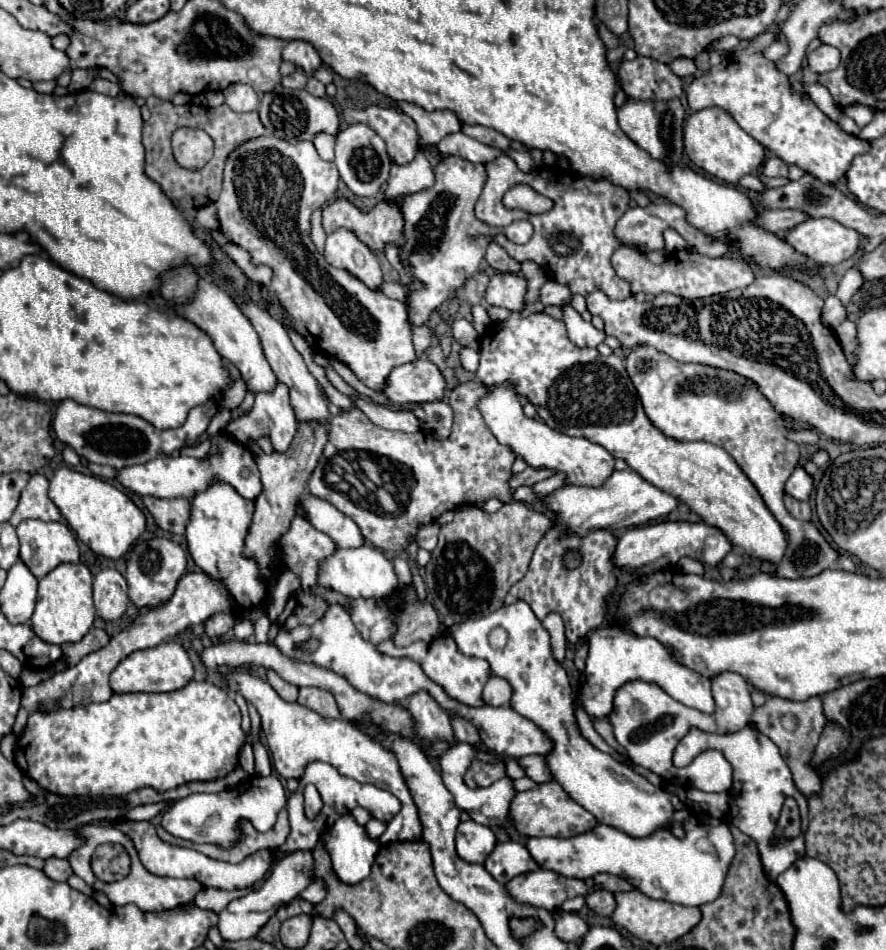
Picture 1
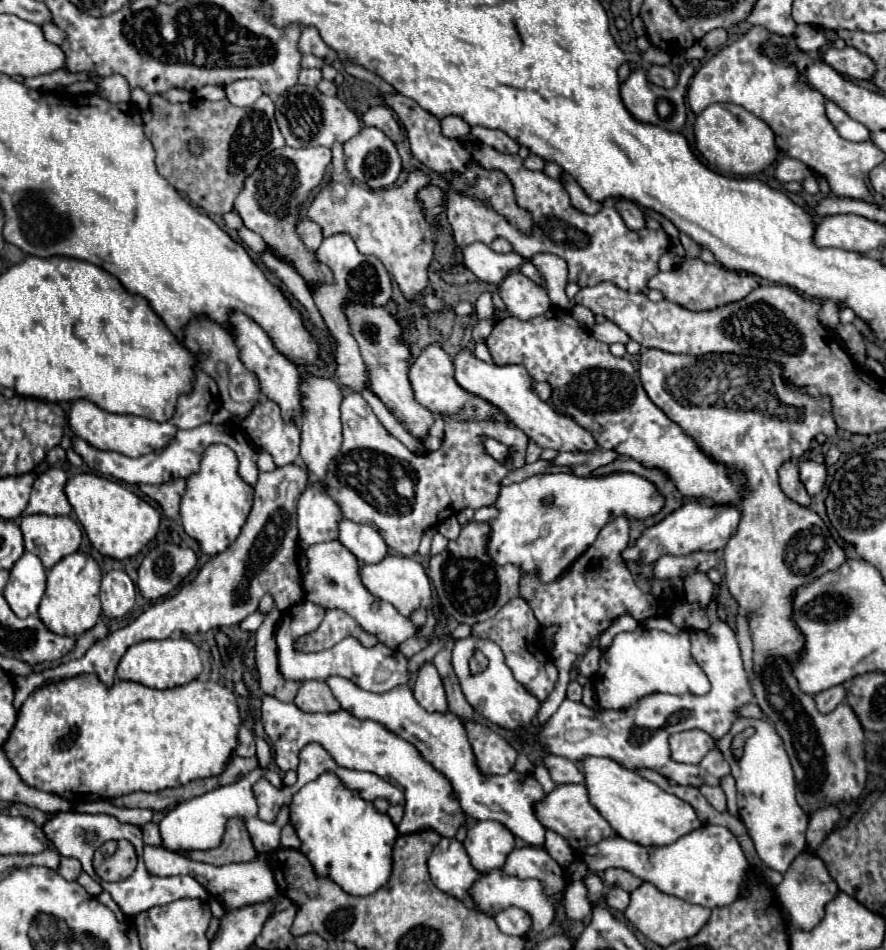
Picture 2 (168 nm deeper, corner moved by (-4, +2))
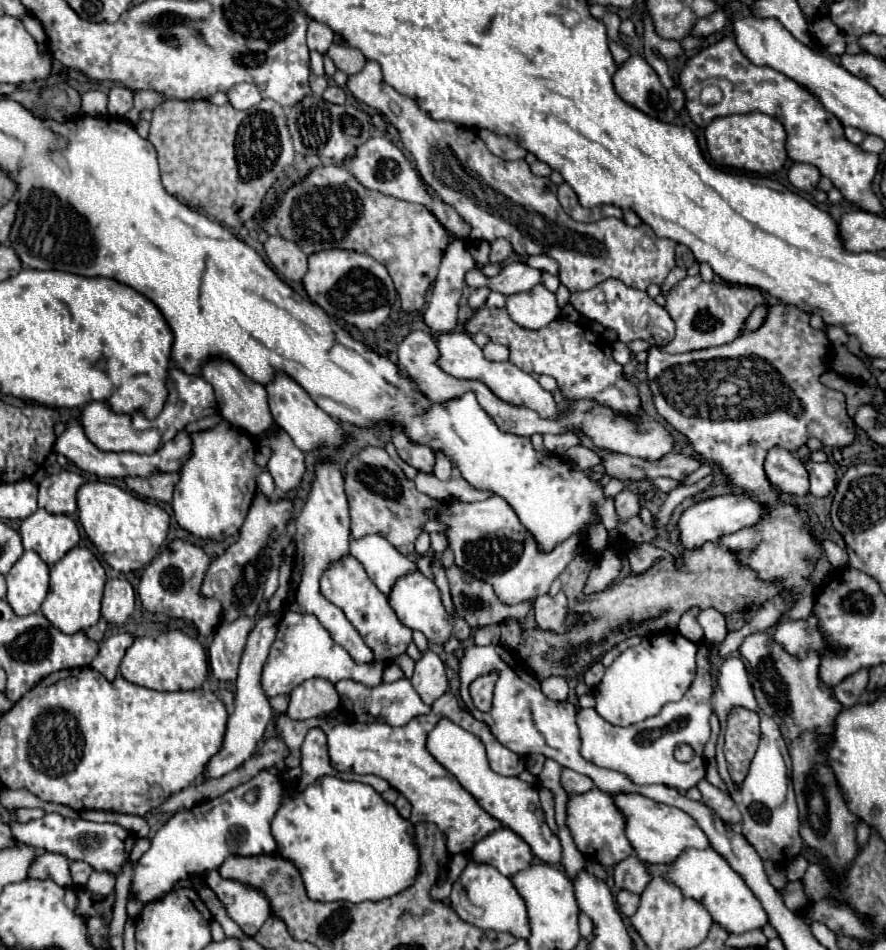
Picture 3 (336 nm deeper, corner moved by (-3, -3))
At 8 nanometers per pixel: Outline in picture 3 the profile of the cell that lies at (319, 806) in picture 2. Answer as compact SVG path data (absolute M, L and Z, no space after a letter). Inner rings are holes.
M325 776L309 784L301 792L285 790L281 806L273 818L271 834L277 840L277 854L293 862L299 870L307 896L319 902L379 902L413 886L419 874L419 848L415 842L415 826L403 818L397 808L381 798L377 790L361 782L345 782Z

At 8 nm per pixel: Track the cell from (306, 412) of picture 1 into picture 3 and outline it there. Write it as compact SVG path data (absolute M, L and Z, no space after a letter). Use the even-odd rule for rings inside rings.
M321 462L315 468L315 482L309 492L309 498L303 506L303 512L295 520L297 526L297 558L293 562L293 576L291 576L291 588L287 594L285 610L301 612L301 614L313 614L321 626L331 634L331 638L343 646L351 658L357 664L371 664L373 652L363 642L359 632L353 628L353 624L345 618L345 614L327 602L319 592L319 578L329 568L329 564L343 560L349 554L349 508L347 498L343 492L343 476L339 472L339 464L335 462Z

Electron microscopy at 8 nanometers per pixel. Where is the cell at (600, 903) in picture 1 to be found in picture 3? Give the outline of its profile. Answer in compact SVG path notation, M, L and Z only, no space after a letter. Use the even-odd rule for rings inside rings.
M621 890L617 894L617 904L619 904L619 910L625 914L625 916L633 916L639 908L639 902L641 902L641 896L639 894L633 894L629 890Z

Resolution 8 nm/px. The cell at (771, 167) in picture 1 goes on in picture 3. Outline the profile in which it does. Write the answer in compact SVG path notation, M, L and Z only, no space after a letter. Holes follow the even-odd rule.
M793 164L789 170L789 182L805 192L813 192L817 182L821 178L821 172L813 164Z

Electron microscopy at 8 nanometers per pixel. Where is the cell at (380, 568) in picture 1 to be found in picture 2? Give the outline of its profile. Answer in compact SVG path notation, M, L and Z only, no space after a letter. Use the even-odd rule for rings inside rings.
M388 555L380 563L374 565L360 565L360 579L364 587L376 595L382 601L392 603L400 613L410 617L410 613L416 607L428 607L432 603L432 589L430 589L430 579L424 571L424 567L408 557L400 555Z

